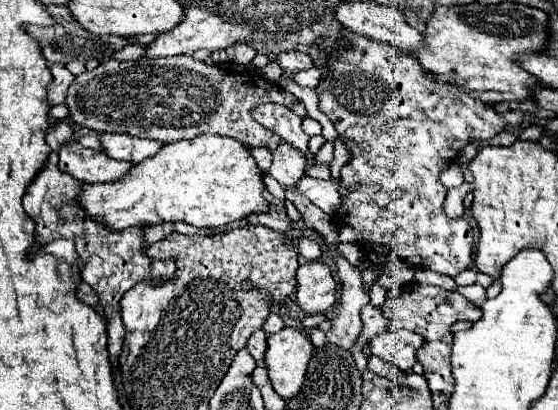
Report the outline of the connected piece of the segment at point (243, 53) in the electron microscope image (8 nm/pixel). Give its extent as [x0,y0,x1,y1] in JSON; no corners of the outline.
[226,43,256,65]

